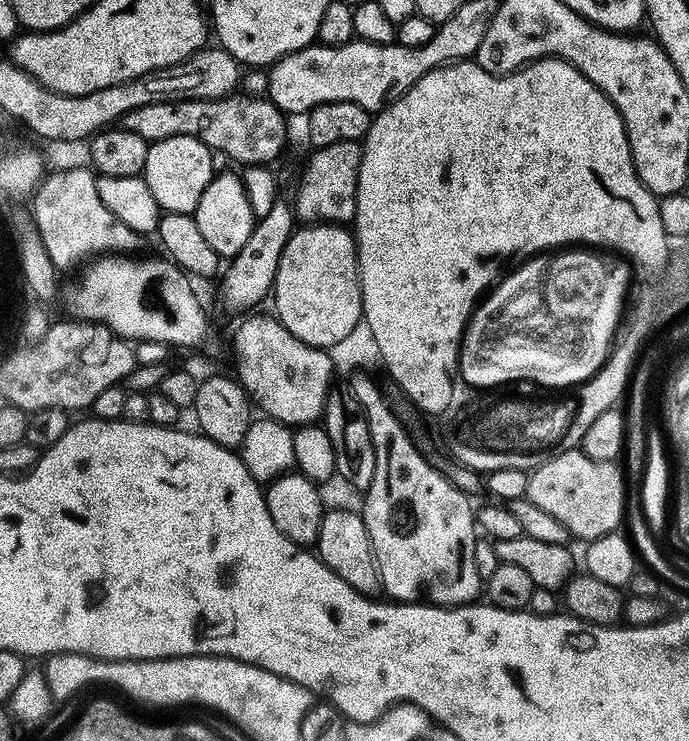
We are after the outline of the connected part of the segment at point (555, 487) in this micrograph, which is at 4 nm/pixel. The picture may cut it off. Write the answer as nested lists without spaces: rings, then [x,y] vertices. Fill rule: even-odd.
[[[564,454],[529,475],[520,500],[560,520],[577,537],[597,540],[611,533],[622,520],[622,480],[612,472],[607,467],[592,467],[575,455]]]

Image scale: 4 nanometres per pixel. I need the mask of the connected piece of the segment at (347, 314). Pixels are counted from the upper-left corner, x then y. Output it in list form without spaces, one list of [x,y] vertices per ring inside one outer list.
[[[301,218],[290,229],[288,238],[272,270],[270,289],[276,303],[275,315],[286,330],[305,343],[321,350],[340,345],[364,323],[364,257],[360,229],[348,218]]]

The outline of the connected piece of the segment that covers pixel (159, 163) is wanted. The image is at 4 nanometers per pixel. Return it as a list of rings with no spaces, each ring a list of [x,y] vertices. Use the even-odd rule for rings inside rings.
[[[175,140],[155,145],[148,153],[143,175],[150,182],[150,190],[154,190],[157,205],[170,212],[195,216],[218,183],[215,155],[212,145],[201,140]]]

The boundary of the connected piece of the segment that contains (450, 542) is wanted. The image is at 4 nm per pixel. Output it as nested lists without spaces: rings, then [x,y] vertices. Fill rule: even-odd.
[[[356,378],[352,381],[354,382],[352,386],[350,386],[350,393],[354,401],[358,402],[359,409],[362,410],[363,420],[367,424],[367,431],[371,439],[371,447],[374,450],[374,454],[379,456],[379,458],[383,458],[377,470],[376,482],[370,491],[370,498],[372,498],[372,501],[368,504],[368,512],[366,511],[368,537],[370,538],[370,546],[372,547],[372,557],[376,563],[376,583],[379,591],[384,591],[381,593],[389,600],[402,600],[405,602],[428,601],[433,604],[455,604],[463,601],[465,597],[467,597],[464,595],[474,587],[472,567],[470,566],[470,550],[474,543],[474,537],[472,537],[472,528],[468,525],[468,508],[464,505],[464,501],[466,501],[465,497],[453,487],[449,477],[445,475],[441,469],[437,468],[432,461],[426,459],[424,455],[417,452],[416,447],[412,445],[412,439],[406,434],[406,430],[402,430],[402,426],[396,421],[395,414],[393,414],[391,408],[385,404],[384,399],[378,394],[374,394],[374,390],[370,390],[370,386],[366,386],[364,380]]]

